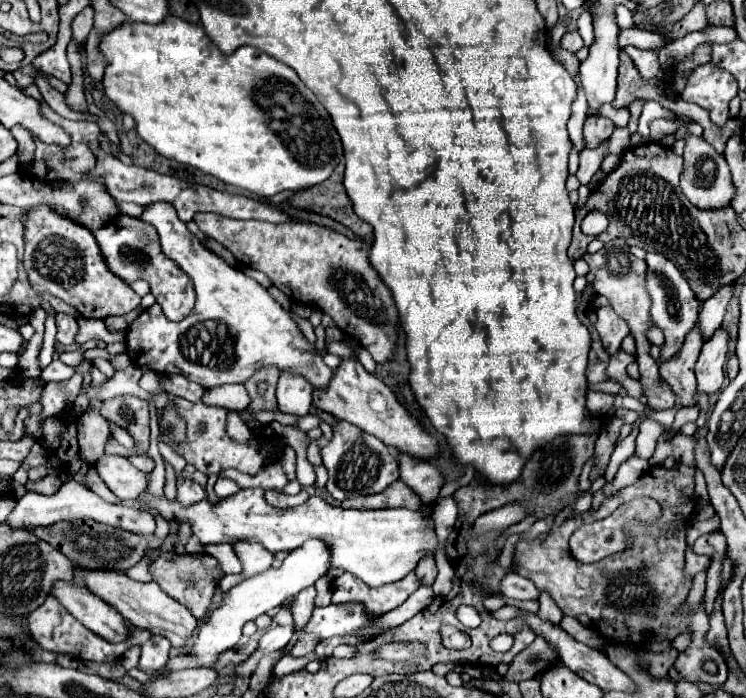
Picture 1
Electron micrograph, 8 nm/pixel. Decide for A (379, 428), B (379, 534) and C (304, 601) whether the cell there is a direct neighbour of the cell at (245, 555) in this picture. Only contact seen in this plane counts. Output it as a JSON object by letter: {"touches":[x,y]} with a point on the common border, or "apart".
{"A":"apart","B":{"touches":[256,543]},"C":"apart"}

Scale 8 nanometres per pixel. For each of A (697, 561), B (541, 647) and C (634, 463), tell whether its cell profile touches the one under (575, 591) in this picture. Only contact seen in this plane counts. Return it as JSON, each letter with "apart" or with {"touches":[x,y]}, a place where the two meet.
{"A":{"touches":[684,564]},"B":"apart","C":{"touches":[630,485]}}

